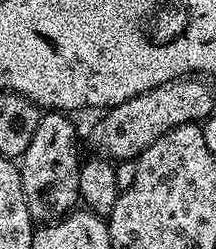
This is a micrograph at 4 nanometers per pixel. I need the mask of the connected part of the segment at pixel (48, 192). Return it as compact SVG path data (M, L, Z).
M65 112L42 113L31 145L19 160L27 212L31 212L33 221L37 224L57 222L78 209L81 202L79 172L82 159L77 158L77 130L69 118L72 117Z

